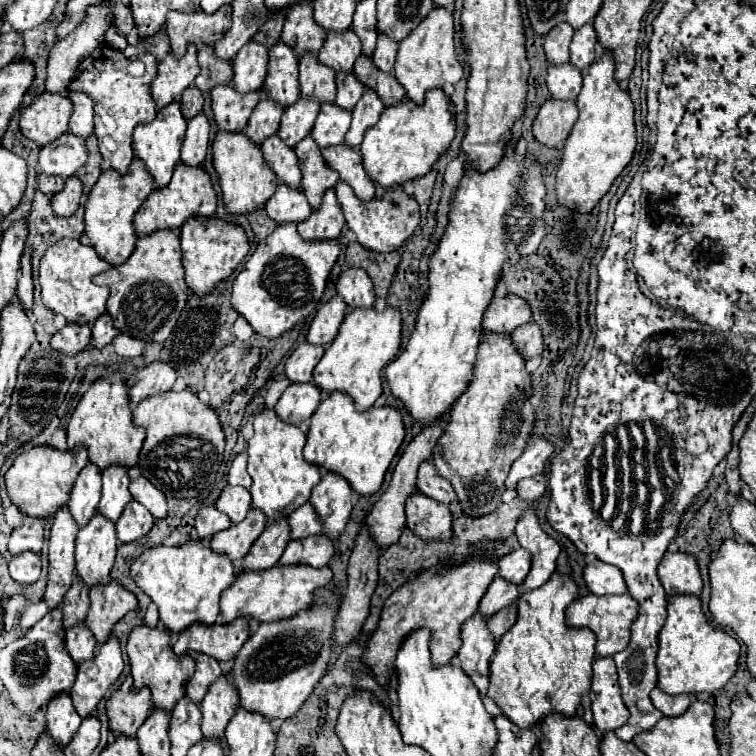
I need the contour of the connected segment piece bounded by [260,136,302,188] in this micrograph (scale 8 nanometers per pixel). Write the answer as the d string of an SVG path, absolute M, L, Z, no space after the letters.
M272 136L266 142L262 142L260 148L264 154L264 162L276 174L280 184L286 184L290 188L298 188L302 174L300 174L298 158L296 158L294 150L290 146L284 146L278 136Z

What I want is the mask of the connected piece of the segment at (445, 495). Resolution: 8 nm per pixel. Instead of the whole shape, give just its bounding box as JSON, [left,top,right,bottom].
[418,462,458,504]

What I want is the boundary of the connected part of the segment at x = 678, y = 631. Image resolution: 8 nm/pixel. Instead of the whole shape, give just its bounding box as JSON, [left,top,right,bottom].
[656,594,740,694]

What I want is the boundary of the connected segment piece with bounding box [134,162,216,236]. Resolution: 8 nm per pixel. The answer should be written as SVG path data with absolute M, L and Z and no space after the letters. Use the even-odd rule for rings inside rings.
M178 164L174 168L174 176L170 180L170 184L162 190L154 190L146 202L142 204L142 208L138 210L138 214L134 216L134 230L138 236L146 236L152 234L156 230L180 230L182 224L192 218L192 216L204 216L210 218L216 212L216 192L212 188L210 176L198 166L186 166L186 164Z

